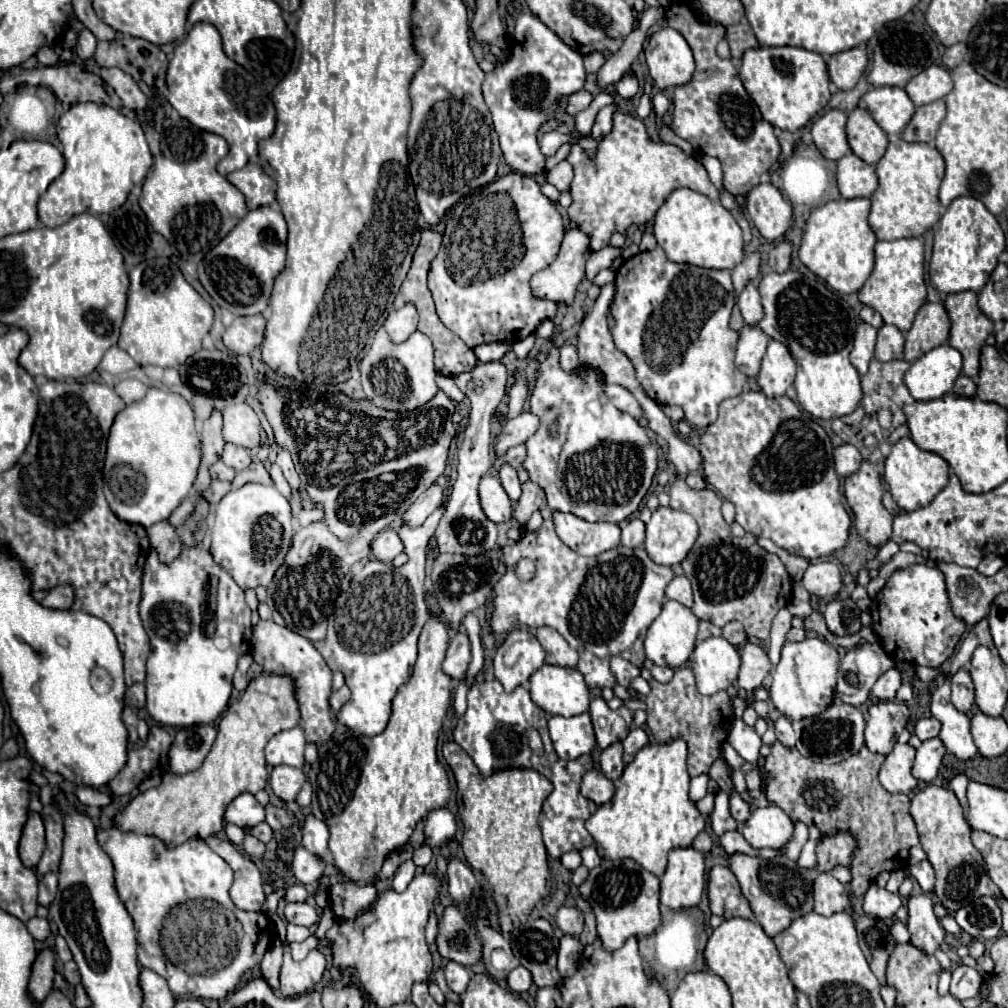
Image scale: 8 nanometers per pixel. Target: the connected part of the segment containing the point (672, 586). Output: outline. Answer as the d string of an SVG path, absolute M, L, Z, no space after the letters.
M676 576L668 586L666 586L666 598L676 600L684 606L692 606L692 586L686 576Z

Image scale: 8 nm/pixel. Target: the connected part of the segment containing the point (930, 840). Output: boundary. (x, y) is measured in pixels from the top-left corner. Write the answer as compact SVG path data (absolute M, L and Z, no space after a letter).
M924 784L920 790L914 792L910 814L916 822L920 844L936 870L934 892L946 910L958 910L980 896L998 896L996 884L986 874L984 858L970 840L972 828L964 820L964 810L952 790L936 784Z

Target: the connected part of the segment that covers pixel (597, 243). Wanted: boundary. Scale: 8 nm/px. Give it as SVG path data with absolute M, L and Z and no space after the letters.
M614 112L612 130L598 140L596 154L590 156L580 144L572 144L568 162L574 166L574 180L570 184L572 204L568 216L578 222L578 228L590 238L592 250L602 250L610 244L614 232L626 234L636 224L646 224L654 218L664 198L676 188L692 188L718 200L720 194L710 182L706 168L692 156L686 156L674 144L652 140L640 118Z

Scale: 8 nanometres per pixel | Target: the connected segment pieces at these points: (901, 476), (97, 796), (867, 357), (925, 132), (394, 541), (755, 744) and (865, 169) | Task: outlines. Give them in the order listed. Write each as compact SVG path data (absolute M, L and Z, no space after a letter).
M900 438L892 446L892 452L886 456L882 478L888 486L888 492L892 494L894 502L902 510L910 512L910 510L918 510L918 508L926 506L948 484L948 464L938 454L920 450L910 438Z
M85 786L77 787L76 795L78 800L86 806L103 807L110 804L113 799L109 792L100 792Z
M860 324L856 328L854 336L854 350L850 352L850 362L854 368L864 376L868 372L868 364L874 356L874 344L876 344L876 330L870 324Z
M936 100L932 104L916 108L912 120L908 122L908 126L902 132L902 138L906 142L924 142L924 144L932 146L944 116L946 116L944 100Z
M384 530L372 540L372 554L380 562L392 562L402 550L404 550L404 544L398 538L396 530Z
M734 720L732 728L730 728L730 734L726 738L726 742L748 762L758 762L760 758L760 746L762 746L762 740L760 736L754 732L754 728L746 726L742 720Z
M848 152L838 160L838 190L842 198L870 198L878 188L878 178L872 166Z

